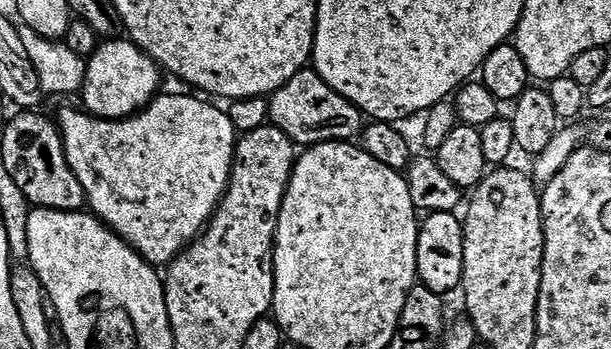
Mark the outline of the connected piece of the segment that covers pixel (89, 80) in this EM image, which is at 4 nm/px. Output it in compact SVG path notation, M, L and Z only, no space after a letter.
M111 38L100 43L86 61L81 97L82 107L100 120L125 120L147 107L155 99L159 88L161 69L154 60L127 38Z

